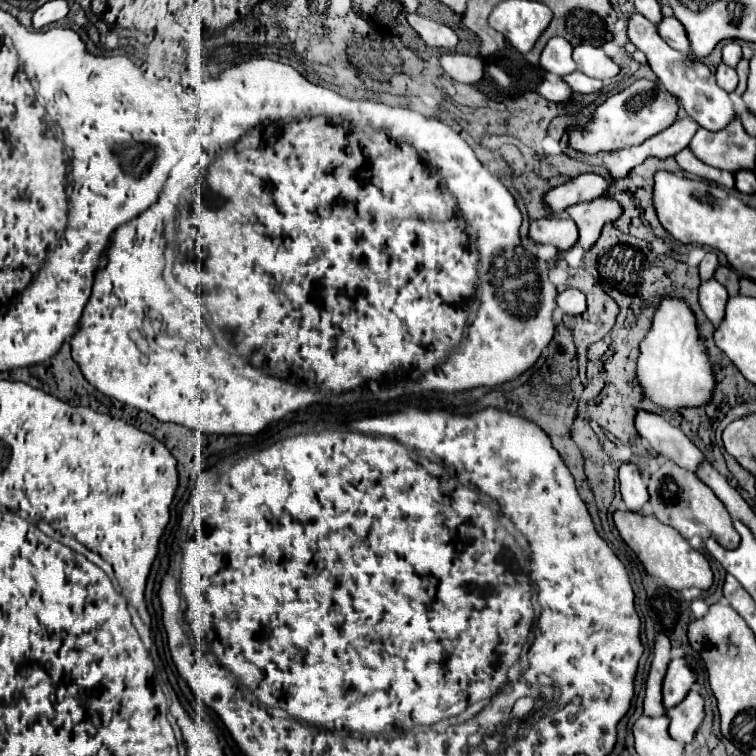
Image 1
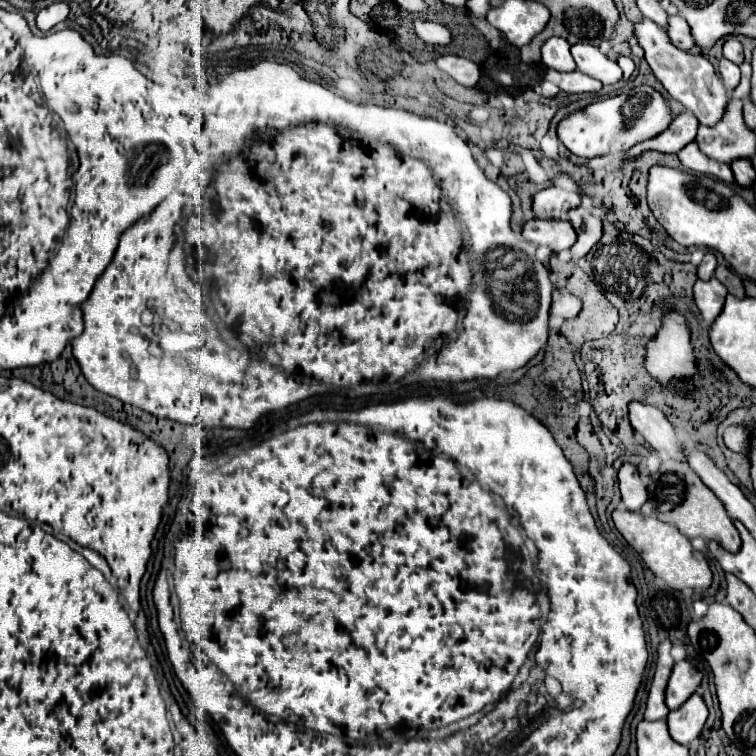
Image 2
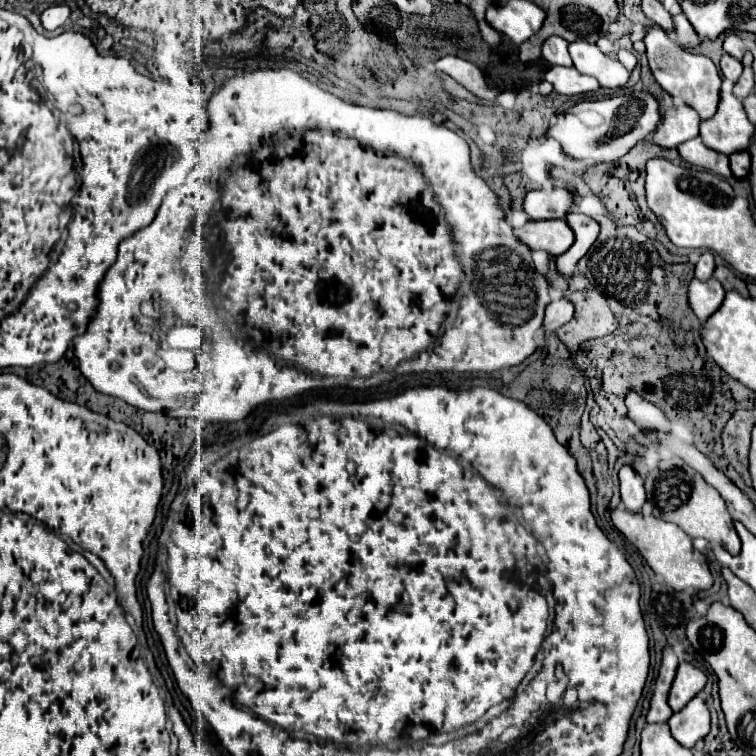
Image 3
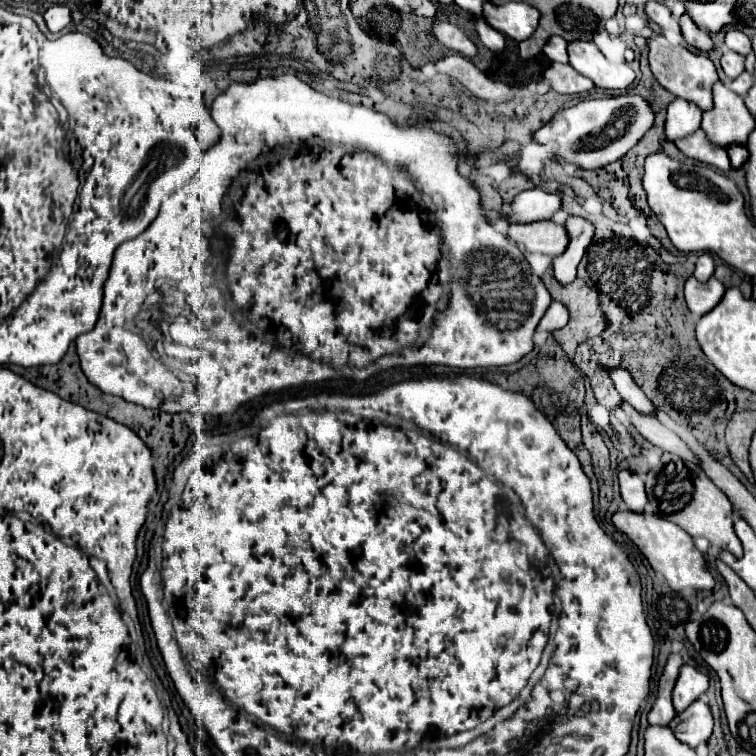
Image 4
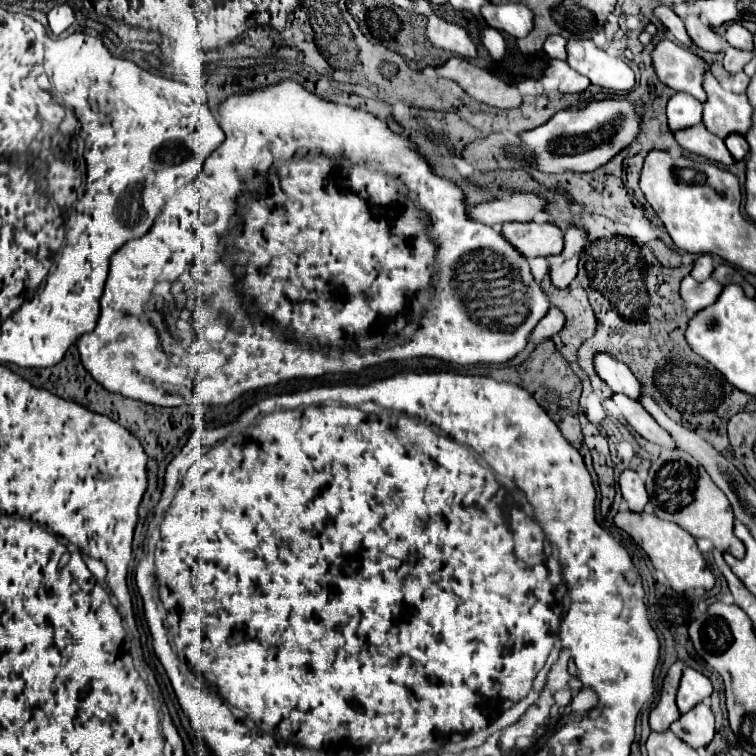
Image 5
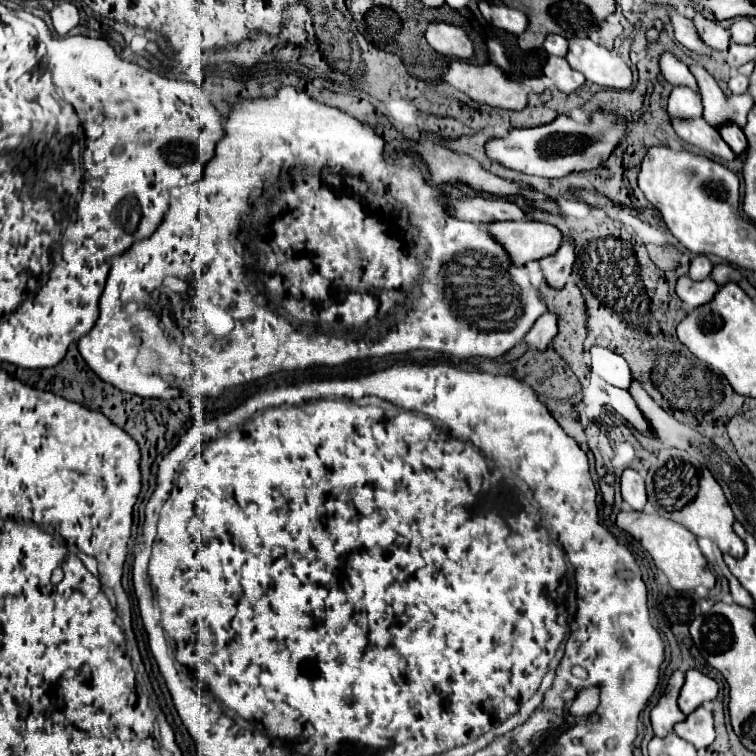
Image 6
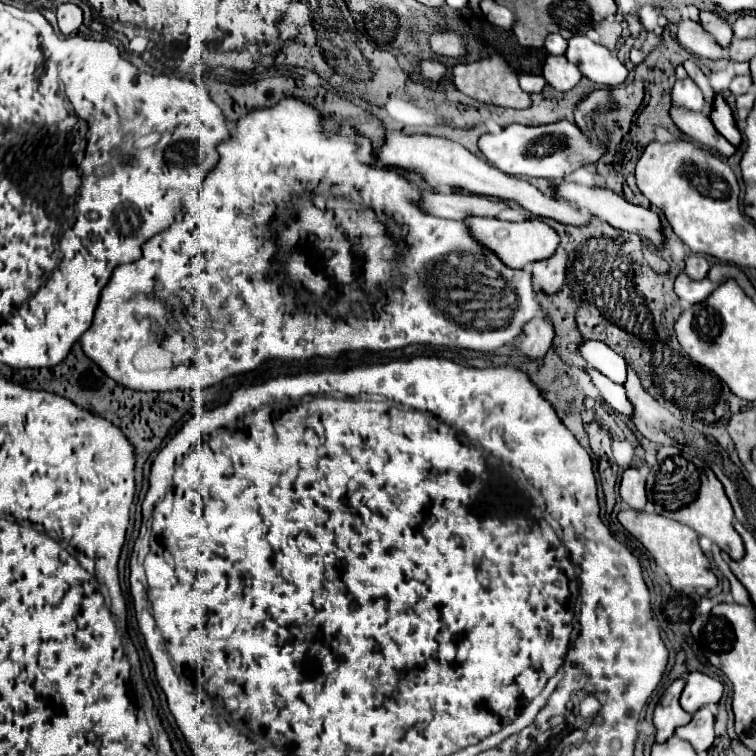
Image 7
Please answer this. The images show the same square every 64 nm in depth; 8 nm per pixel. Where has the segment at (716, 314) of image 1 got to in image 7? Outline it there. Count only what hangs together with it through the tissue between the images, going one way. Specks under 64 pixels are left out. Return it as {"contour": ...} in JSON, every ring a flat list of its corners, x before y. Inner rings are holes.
{"contour":[[684,272,676,276,676,282,674,282,674,292,676,292,676,296,678,296,682,302,686,302,686,304,698,304,698,302,702,302,704,298,710,296,710,292,712,292,714,288,716,288,716,286,714,286,710,280,694,282,694,280,690,280]]}

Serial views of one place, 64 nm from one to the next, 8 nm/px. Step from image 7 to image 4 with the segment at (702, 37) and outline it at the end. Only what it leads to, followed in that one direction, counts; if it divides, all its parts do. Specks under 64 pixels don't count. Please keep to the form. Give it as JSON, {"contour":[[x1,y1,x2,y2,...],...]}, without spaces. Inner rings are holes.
{"contour":[[648,2,646,4,646,14,664,30,664,36,674,38,678,42,682,42,682,32,680,32,680,24,678,20,672,16,672,12,660,4,660,2]]}

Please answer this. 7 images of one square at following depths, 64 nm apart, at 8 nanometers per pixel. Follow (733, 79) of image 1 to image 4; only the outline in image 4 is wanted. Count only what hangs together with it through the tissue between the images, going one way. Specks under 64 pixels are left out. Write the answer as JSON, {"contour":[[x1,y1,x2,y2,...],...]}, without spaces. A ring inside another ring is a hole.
{"contour":[[732,50,724,52,720,64,722,64,722,70,726,72,728,78,736,78,736,76,740,76,744,72,744,56,740,56,740,54,732,52]]}

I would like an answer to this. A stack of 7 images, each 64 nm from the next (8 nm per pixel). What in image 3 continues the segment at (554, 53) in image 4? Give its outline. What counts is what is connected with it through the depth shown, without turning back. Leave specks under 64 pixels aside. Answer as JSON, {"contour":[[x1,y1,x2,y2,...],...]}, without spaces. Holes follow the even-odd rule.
{"contour":[[552,36,544,42,542,46,542,58,548,60,550,67,558,66,572,66,570,54,568,52,568,42,560,36]]}

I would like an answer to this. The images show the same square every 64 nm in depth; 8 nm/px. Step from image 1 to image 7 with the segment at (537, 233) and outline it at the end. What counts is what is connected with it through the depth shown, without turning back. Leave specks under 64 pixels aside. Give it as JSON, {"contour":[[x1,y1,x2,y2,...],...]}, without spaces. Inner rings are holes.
{"contour":[[472,216,472,218,466,218,464,222,468,224,472,238,480,240,480,244,484,244,486,248,492,248,492,252,496,252,496,256,500,256,500,260,504,260,504,264,508,264,508,268,524,268,530,262,544,260,556,252,558,242,560,242,556,232,540,220,504,222,498,218,476,218,476,216]]}

